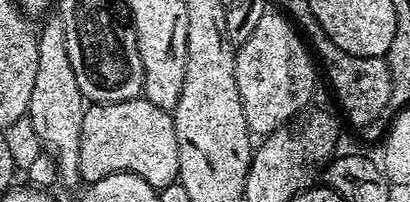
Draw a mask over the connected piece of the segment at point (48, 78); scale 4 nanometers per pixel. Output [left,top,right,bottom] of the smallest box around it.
[26,17,86,186]

